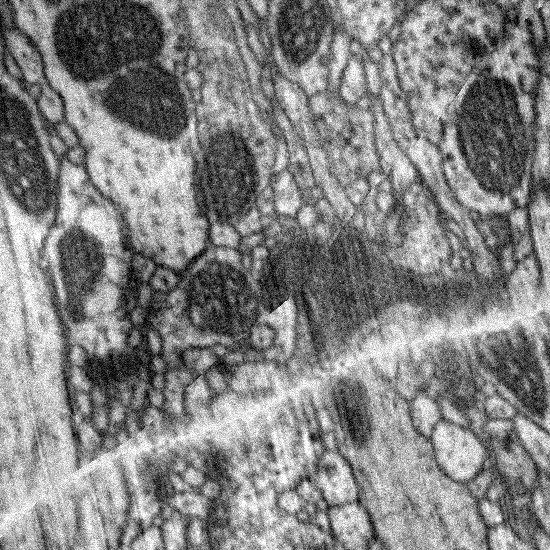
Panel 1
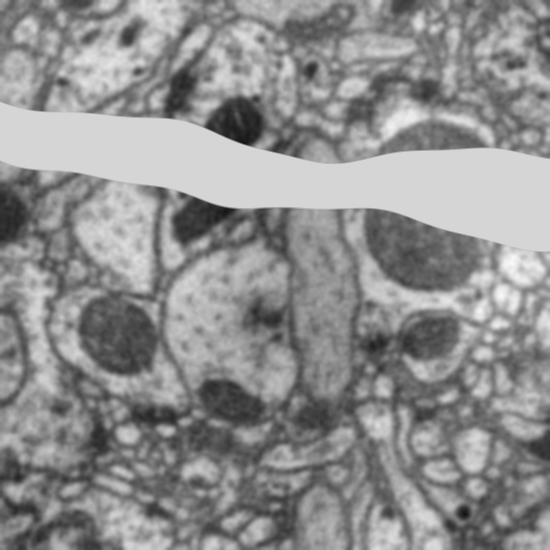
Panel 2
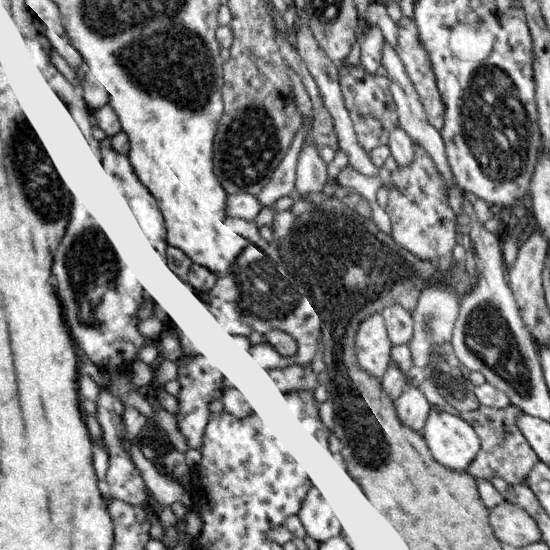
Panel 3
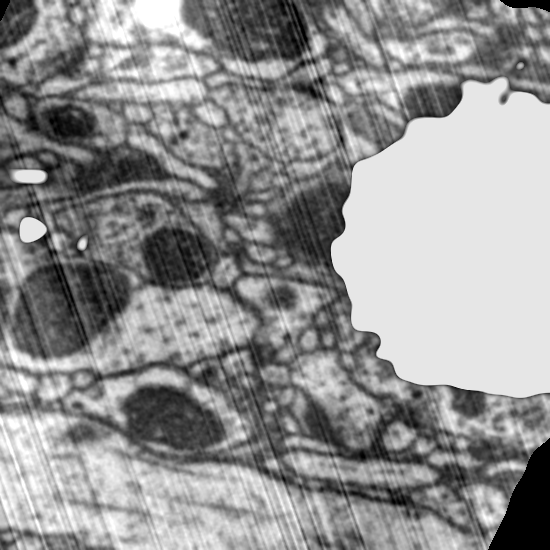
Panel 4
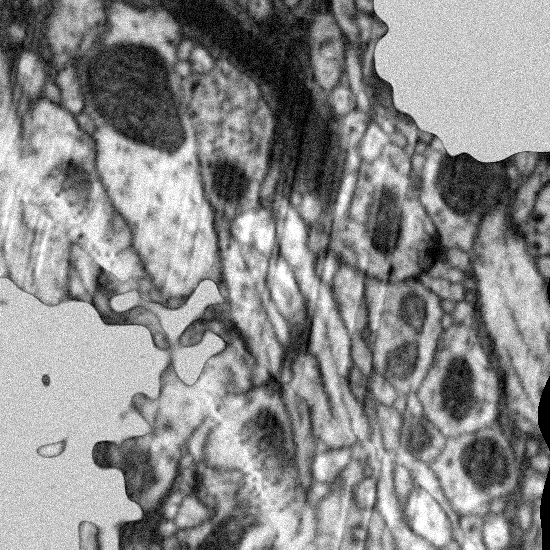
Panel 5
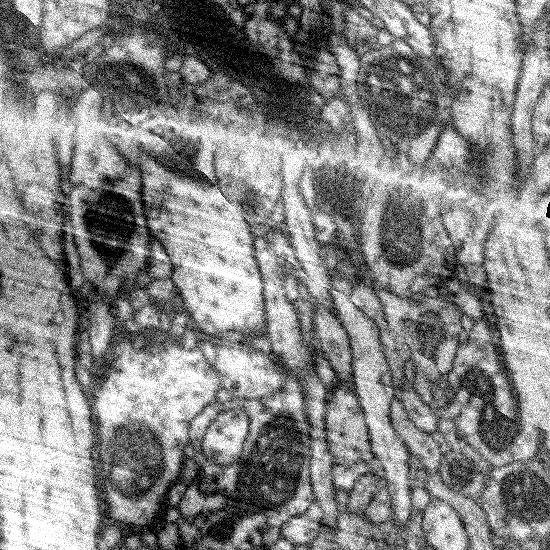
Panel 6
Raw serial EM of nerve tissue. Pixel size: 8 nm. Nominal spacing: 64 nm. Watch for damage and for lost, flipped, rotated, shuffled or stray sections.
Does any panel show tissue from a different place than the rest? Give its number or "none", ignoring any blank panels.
2

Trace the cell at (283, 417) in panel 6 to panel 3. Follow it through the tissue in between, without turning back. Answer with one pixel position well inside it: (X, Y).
(256, 472)

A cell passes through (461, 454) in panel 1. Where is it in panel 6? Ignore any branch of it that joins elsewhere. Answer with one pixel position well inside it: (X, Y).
(444, 531)

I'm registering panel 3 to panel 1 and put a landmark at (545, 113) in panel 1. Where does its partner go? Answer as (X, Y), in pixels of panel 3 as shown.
(543, 99)

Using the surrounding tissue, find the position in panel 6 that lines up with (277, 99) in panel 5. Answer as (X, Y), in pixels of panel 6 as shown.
(271, 110)

